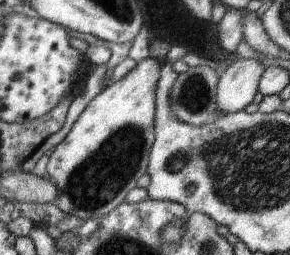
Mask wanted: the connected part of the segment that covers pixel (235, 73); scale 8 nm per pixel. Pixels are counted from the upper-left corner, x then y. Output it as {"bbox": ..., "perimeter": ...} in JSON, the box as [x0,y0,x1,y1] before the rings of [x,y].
{"bbox":[216,59,266,115],"perimeter":[[[237,59],[218,79],[216,102],[222,115],[244,110],[253,101],[266,70],[257,59]]]}

